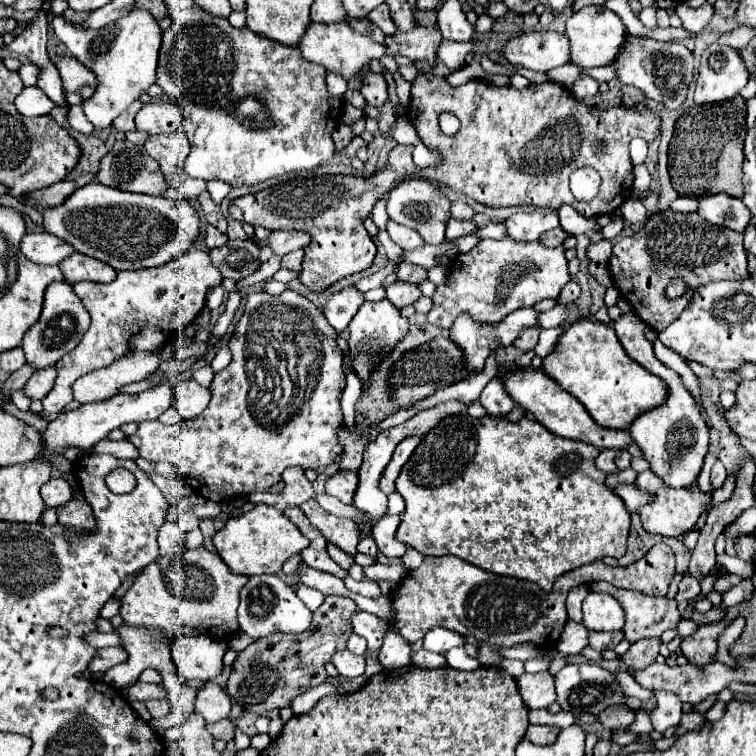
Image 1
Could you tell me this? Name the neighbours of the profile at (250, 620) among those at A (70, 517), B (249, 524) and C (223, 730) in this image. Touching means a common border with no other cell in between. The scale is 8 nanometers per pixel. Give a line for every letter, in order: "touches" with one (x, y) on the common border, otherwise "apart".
A: apart
B: touches (262, 573)
C: apart

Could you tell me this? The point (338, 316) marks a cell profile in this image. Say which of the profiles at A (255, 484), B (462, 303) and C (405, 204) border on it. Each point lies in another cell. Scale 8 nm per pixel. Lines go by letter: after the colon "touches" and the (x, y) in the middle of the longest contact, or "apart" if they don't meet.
A: touches (329, 322)
B: apart
C: apart

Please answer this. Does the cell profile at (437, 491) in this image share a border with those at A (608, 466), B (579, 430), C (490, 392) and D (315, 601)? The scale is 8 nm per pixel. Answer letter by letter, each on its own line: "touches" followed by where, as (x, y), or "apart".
A: touches (597, 467)
B: touches (561, 435)
C: touches (496, 416)
D: apart

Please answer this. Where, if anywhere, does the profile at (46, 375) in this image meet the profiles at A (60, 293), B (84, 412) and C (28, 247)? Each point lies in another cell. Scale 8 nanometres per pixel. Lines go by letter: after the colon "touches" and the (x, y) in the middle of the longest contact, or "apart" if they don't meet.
A: touches (45, 367)
B: apart
C: apart

